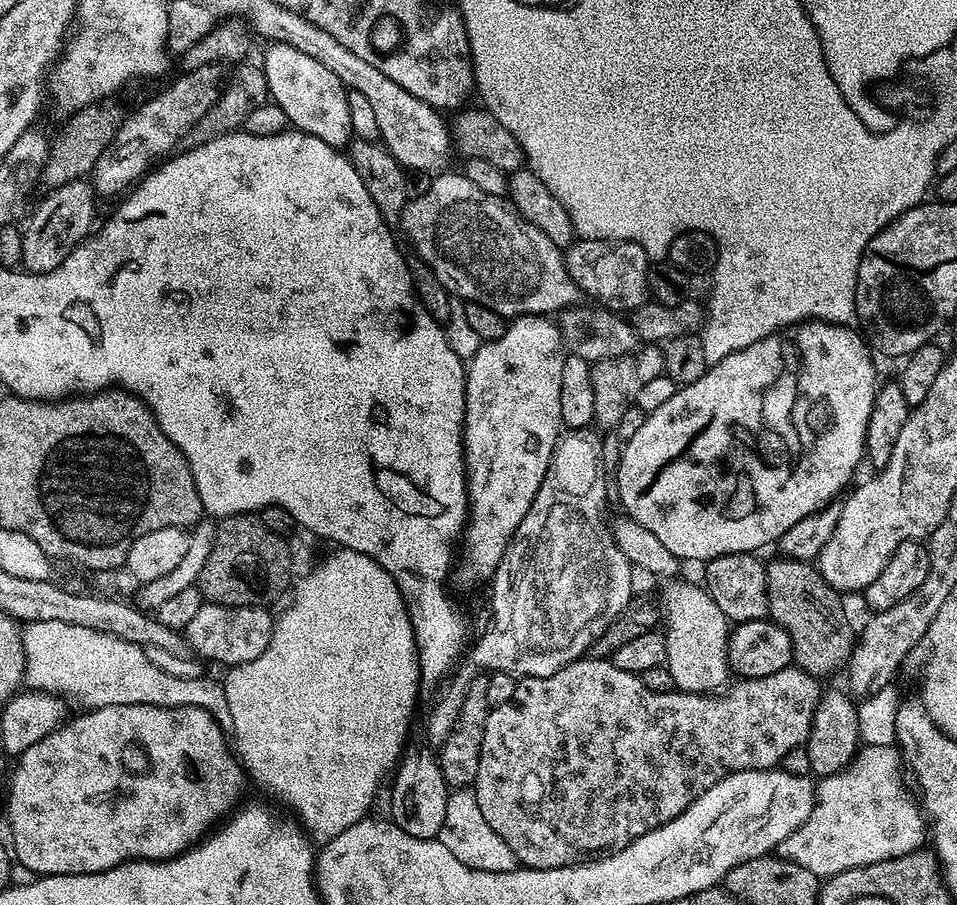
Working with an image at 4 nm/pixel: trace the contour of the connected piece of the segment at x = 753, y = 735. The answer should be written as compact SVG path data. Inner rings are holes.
M578 659L549 676L523 677L513 687L511 700L506 704L497 704L489 711L484 723L484 731L480 736L480 757L474 785L478 810L482 810L482 818L486 818L490 830L494 830L494 834L498 834L502 842L510 846L517 861L526 868L561 868L571 864L583 864L585 860L606 856L609 852L617 852L642 834L662 827L678 814L685 812L707 788L714 787L723 776L728 776L732 772L775 769L790 750L803 745L811 736L812 719L822 695L821 681L795 666L783 668L778 670L778 674L770 674L762 678L741 679L736 682L740 684L733 683L719 694L705 694L679 690L652 692L640 681L637 673L618 670L618 666L614 666L611 659L588 659Z

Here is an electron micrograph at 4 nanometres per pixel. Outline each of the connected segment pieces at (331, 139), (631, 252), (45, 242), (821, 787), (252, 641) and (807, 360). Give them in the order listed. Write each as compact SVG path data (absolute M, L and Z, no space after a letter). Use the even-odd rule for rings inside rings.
M269 43L266 48L268 49L264 52L262 67L266 74L271 103L282 109L293 129L305 132L307 136L318 137L322 142L326 142L329 148L347 149L354 136L350 122L350 106L348 105L349 89L339 80L338 75L331 73L310 54L296 50L293 45Z
M635 238L629 240L580 240L567 245L564 265L570 278L585 297L597 296L603 307L617 314L632 314L649 303L648 270L650 261L646 250Z
M87 179L59 184L47 193L48 197L40 205L31 209L27 217L28 225L22 228L23 271L29 274L53 272L71 254L71 252L88 238L93 231L92 219L96 216L98 193Z
M861 747L848 767L815 785L812 812L780 844L780 859L827 878L842 870L917 851L926 840L926 820L913 793L911 796L904 789L900 768L902 772L902 760L895 747Z
M204 602L194 618L190 619L188 625L183 629L183 635L186 638L187 647L193 648L191 651L197 657L205 661L217 660L223 666L235 666L245 664L266 648L272 637L274 627L274 616L271 616L267 607L247 608L238 606L237 608L224 608L220 604L209 604ZM205 656L205 657L204 657Z
M815 318L800 322L787 334L773 334L742 350L731 352L726 358L711 365L702 374L702 378L698 378L698 382L677 387L674 398L658 406L658 410L647 413L634 438L623 445L624 453L621 454L620 465L616 468L616 492L620 495L621 506L624 507L621 509L646 530L650 530L650 534L654 534L654 538L658 538L658 542L662 542L662 546L670 550L670 554L685 561L707 562L722 554L755 553L760 550L756 548L764 548L767 544L775 545L782 534L786 534L790 526L794 526L794 522L800 522L802 518L812 512L819 512L832 502L840 491L843 493L849 487L848 479L851 478L852 471L859 466L860 460L862 464L865 459L864 439L878 391L876 372L872 369L873 353L865 337L859 331L856 333L851 332L852 330L843 324Z

